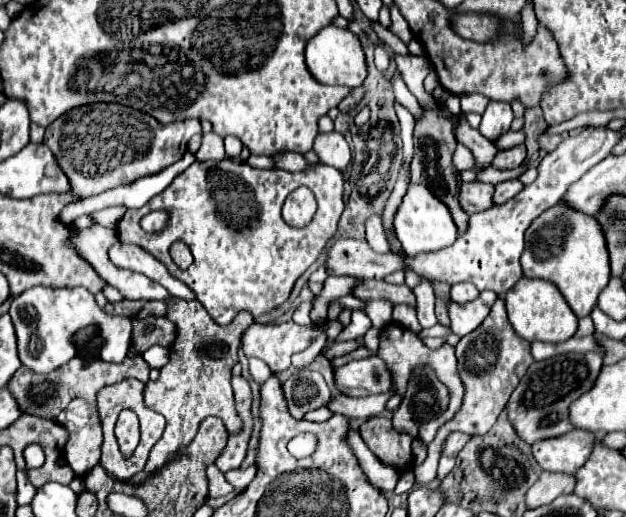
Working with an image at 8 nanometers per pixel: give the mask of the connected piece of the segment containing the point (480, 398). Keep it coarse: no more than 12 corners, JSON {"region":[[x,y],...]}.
{"region":[[503,298],[459,340],[459,412],[437,430],[419,484],[449,432],[485,434],[533,362]]}

